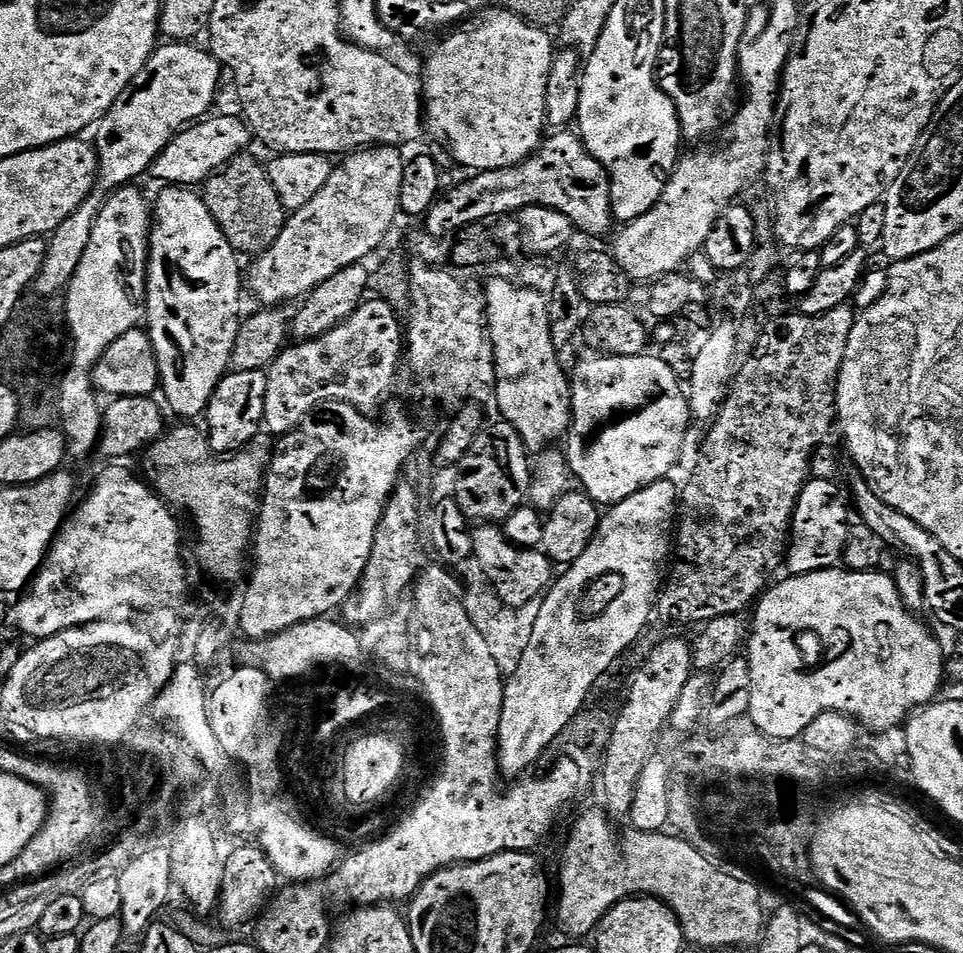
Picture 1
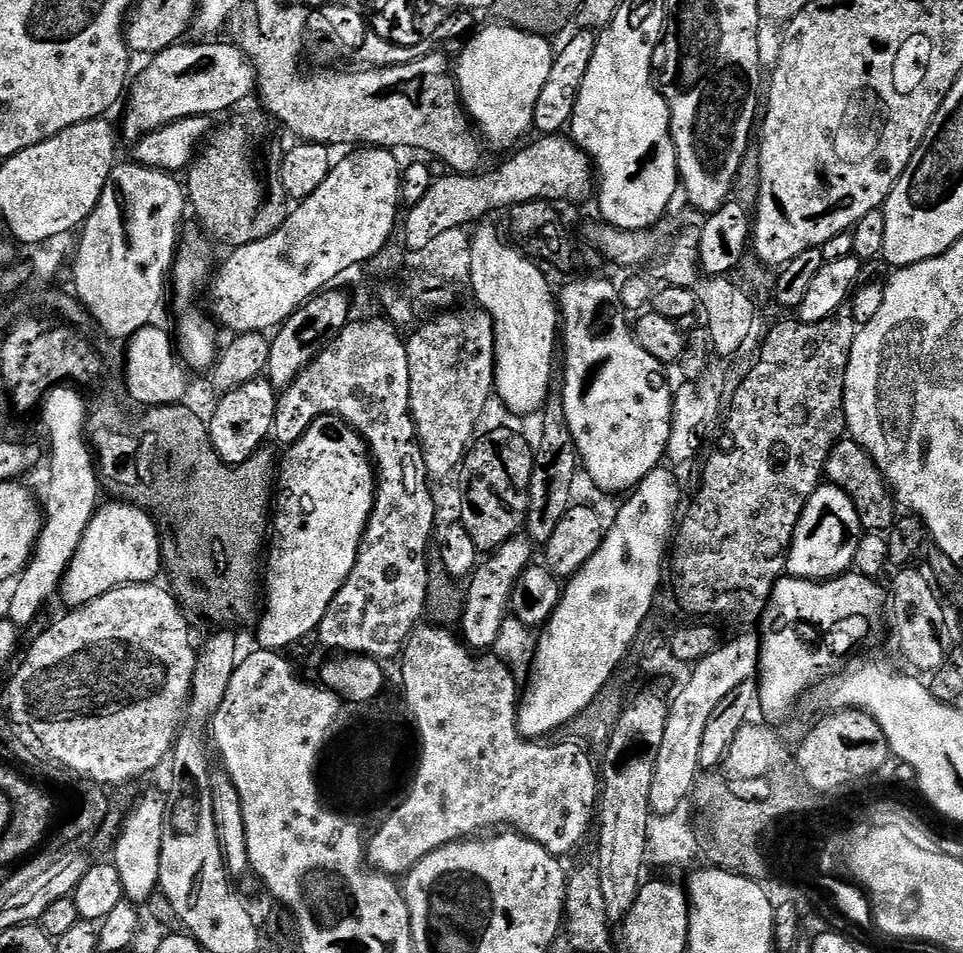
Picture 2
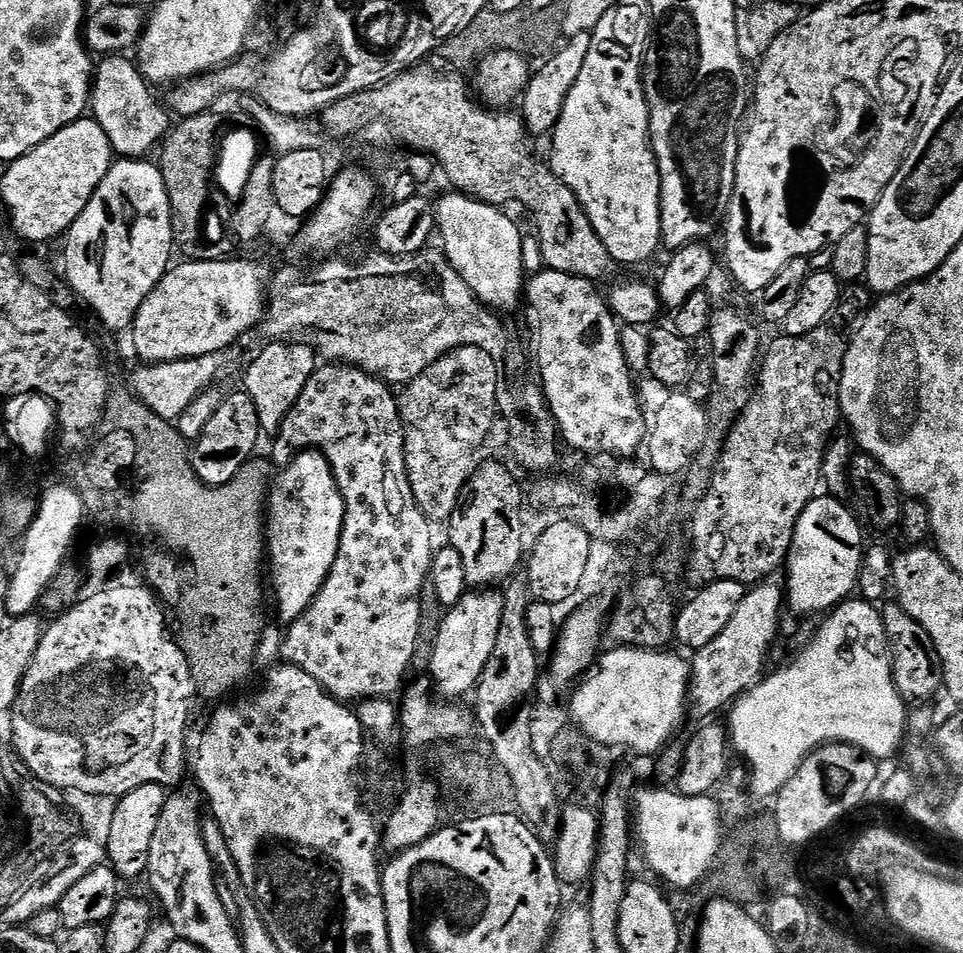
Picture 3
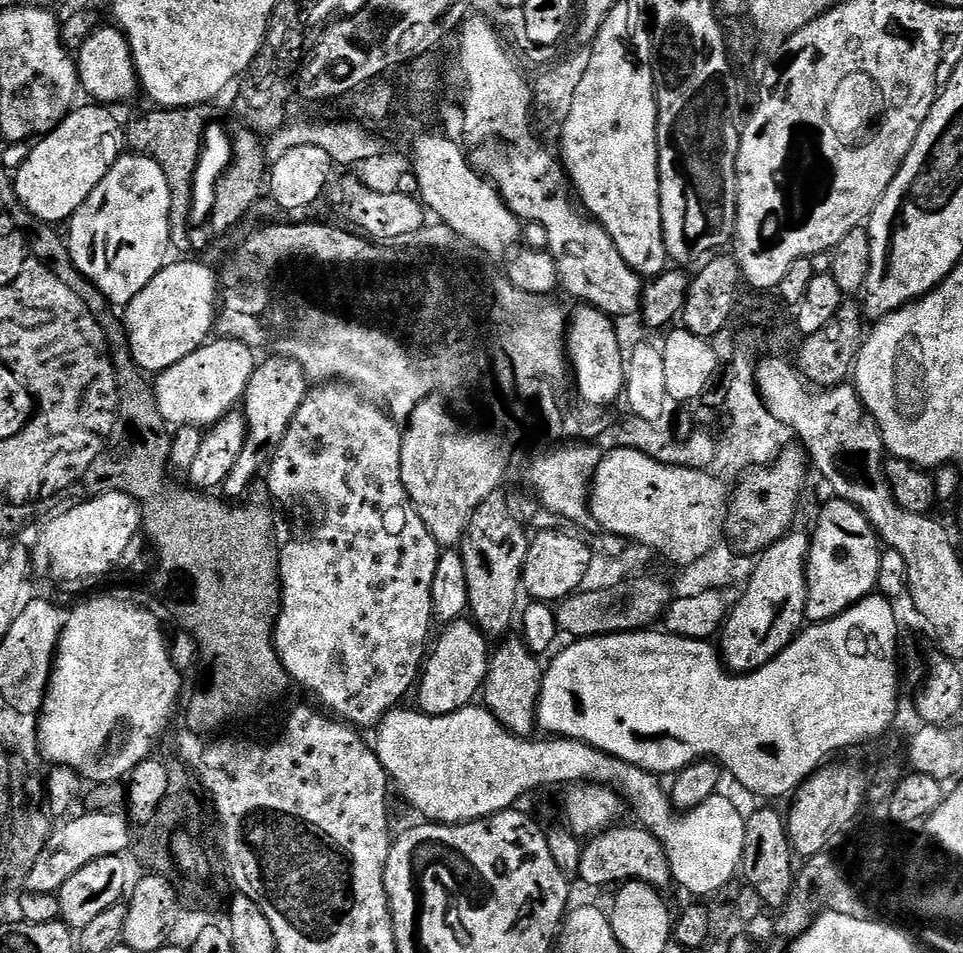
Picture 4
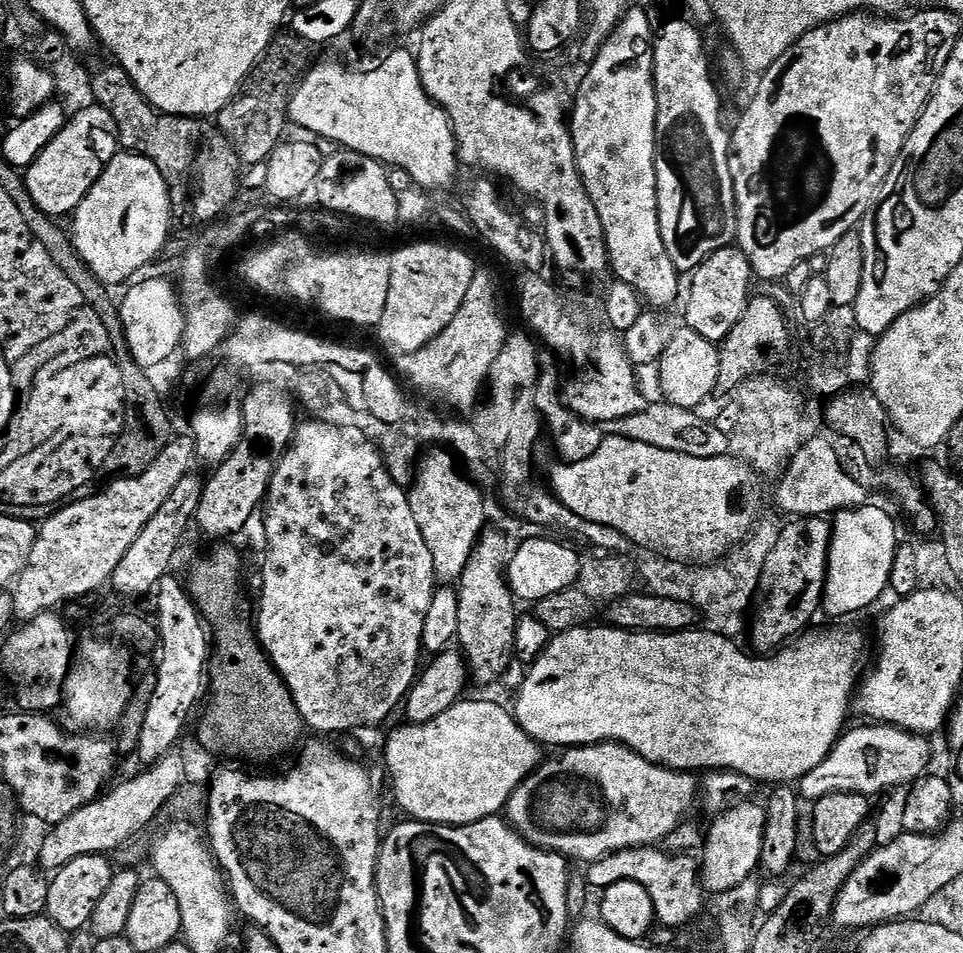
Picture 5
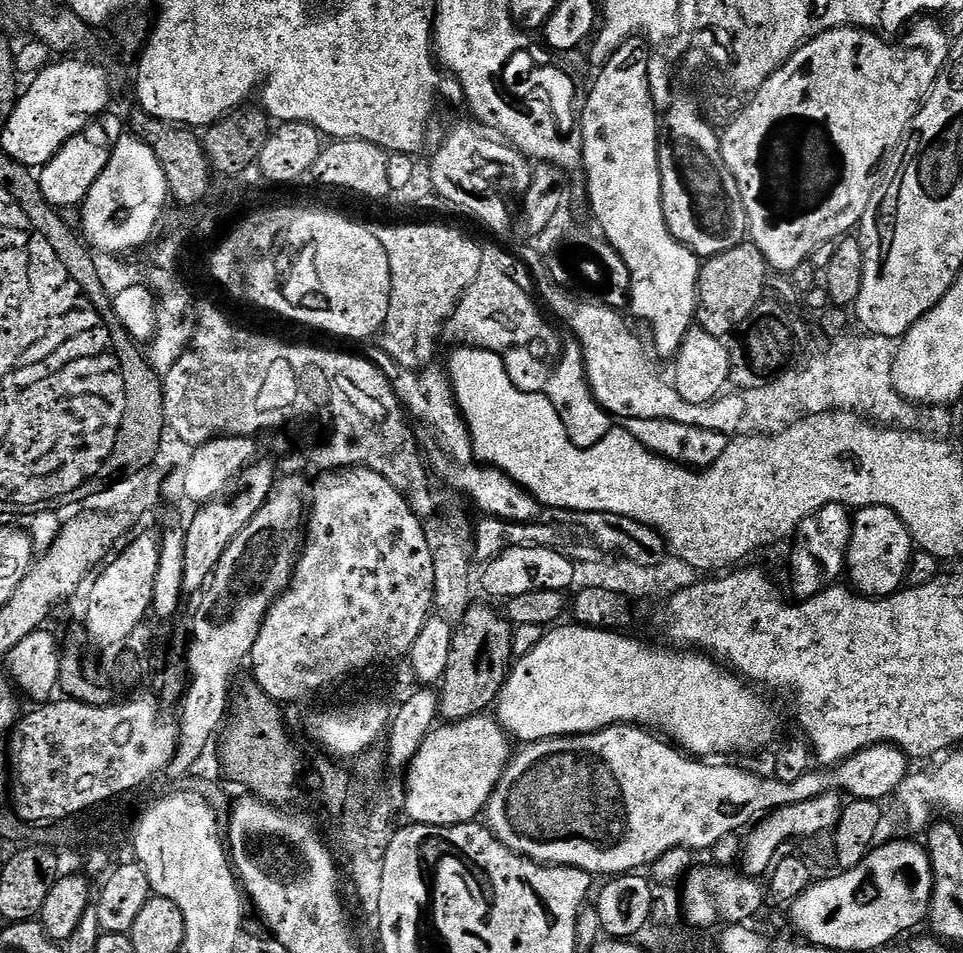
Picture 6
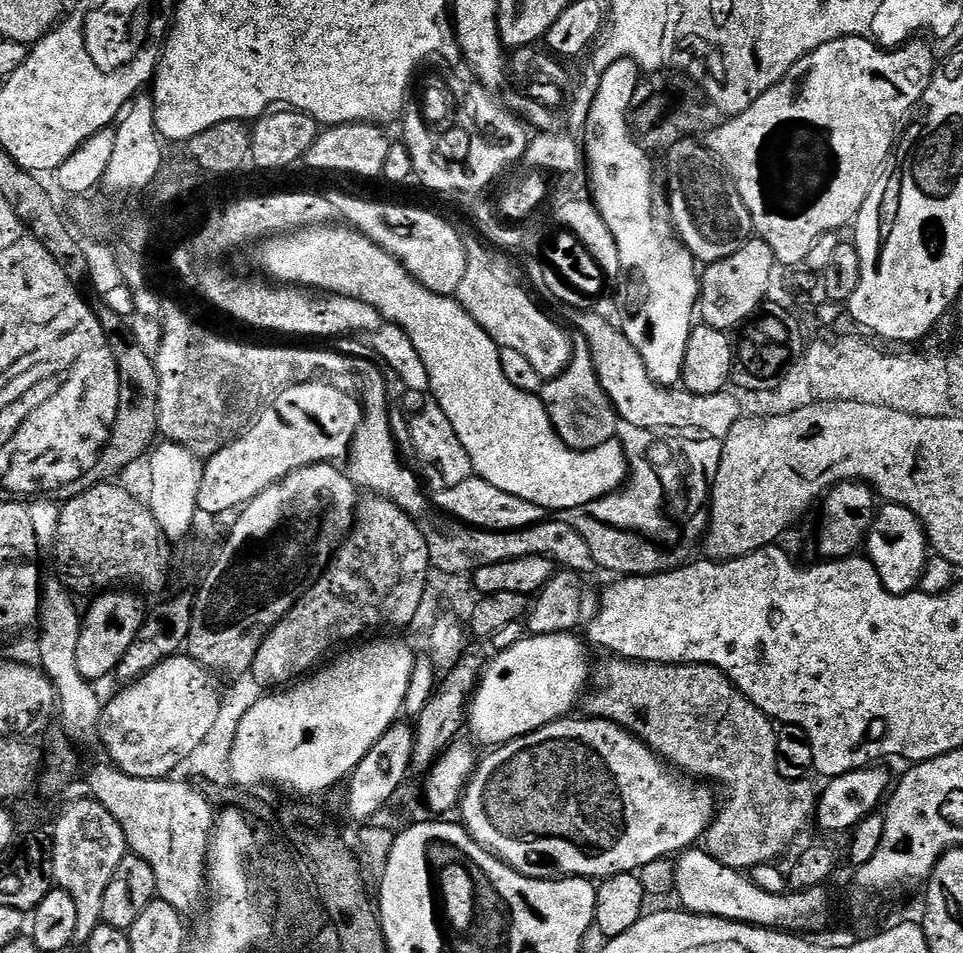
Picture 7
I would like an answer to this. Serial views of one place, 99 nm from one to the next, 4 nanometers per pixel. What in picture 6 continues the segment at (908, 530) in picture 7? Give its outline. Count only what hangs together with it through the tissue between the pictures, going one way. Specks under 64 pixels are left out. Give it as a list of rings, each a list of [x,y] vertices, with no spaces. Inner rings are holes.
[[[882,506],[861,508],[852,516],[852,537],[848,542],[846,576],[859,595],[869,598],[893,596],[901,591],[912,560],[914,545],[902,518]]]

